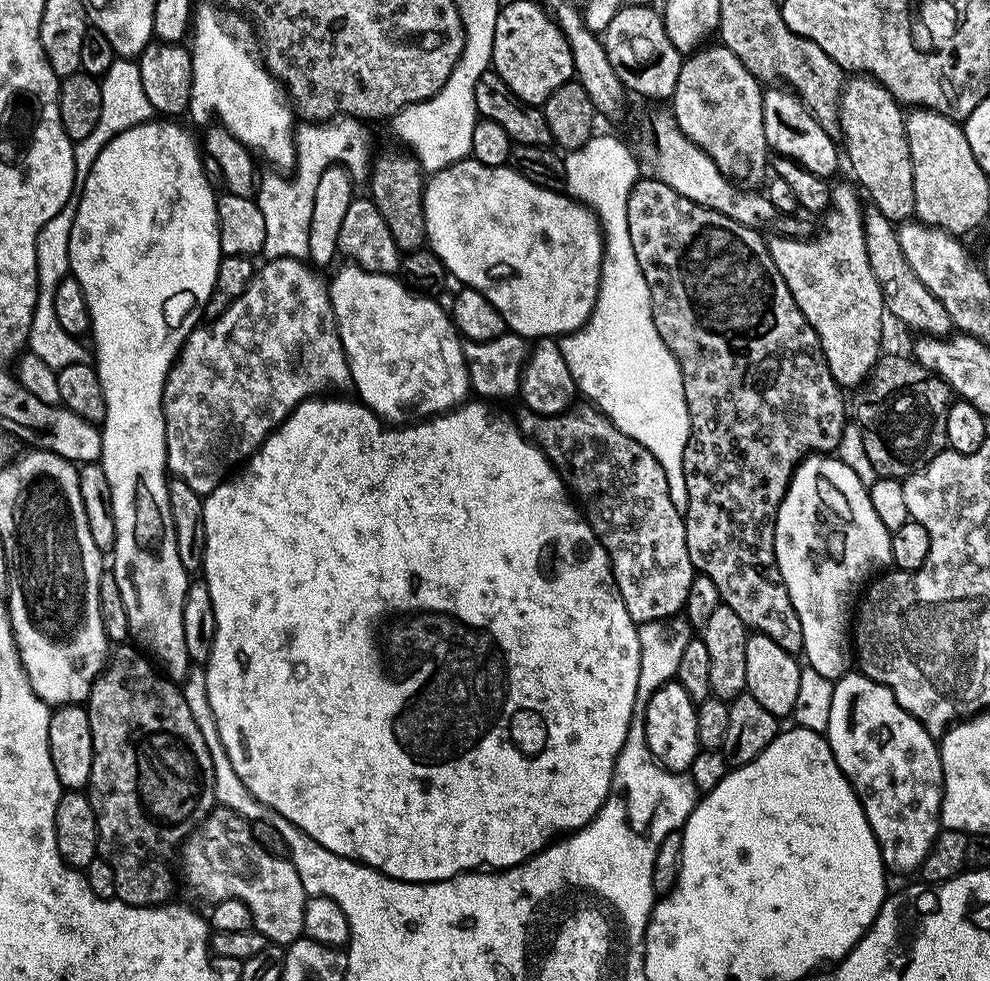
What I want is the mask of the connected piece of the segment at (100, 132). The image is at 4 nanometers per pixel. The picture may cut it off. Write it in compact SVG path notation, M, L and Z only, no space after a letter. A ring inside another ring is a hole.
M117 58L112 63L110 70L100 80L102 90L102 115L98 117L98 126L94 126L90 138L82 138L75 141L72 153L74 154L74 166L76 177L74 178L73 197L79 198L86 186L86 178L90 174L90 166L94 166L94 158L102 154L102 150L122 130L130 130L134 126L144 124L153 119L154 110L150 106L150 98L146 98L146 90L142 90L142 74L139 63L132 58Z

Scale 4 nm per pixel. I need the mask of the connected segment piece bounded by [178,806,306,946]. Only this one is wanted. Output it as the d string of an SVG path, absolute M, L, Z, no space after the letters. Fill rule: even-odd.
M217 806L211 814L196 827L182 845L178 860L184 863L184 884L200 900L208 900L209 905L217 904L226 898L238 898L250 906L252 923L269 942L276 946L287 946L304 936L304 901L306 893L298 870L294 870L292 861L275 852L267 852L252 833L252 825L229 808Z

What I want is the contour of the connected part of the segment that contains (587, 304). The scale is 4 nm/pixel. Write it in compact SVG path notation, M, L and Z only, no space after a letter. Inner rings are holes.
M474 159L459 160L442 170L431 173L424 185L424 217L428 231L427 247L436 253L447 271L458 274L462 282L474 290L478 290L502 314L505 325L511 331L525 338L559 338L576 332L590 318L594 310L594 302L600 285L600 267L604 257L604 236L600 233L600 221L596 215L578 201L564 192L551 192L545 188L534 186L534 182L526 182L522 174L518 174L507 166L491 168L482 166L482 162Z

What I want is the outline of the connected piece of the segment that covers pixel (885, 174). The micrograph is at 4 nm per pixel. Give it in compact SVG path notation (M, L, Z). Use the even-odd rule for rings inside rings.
M853 75L845 83L844 92L840 95L839 135L844 136L842 148L846 153L847 163L848 160L852 163L852 172L856 175L857 180L855 180L855 183L859 185L867 199L868 196L872 199L869 200L871 205L878 210L882 210L882 214L886 214L886 218L890 218L894 222L911 221L916 214L916 207L914 206L914 162L910 162L910 146L908 145L906 126L904 125L905 115L905 109L900 101L894 99L871 76Z

